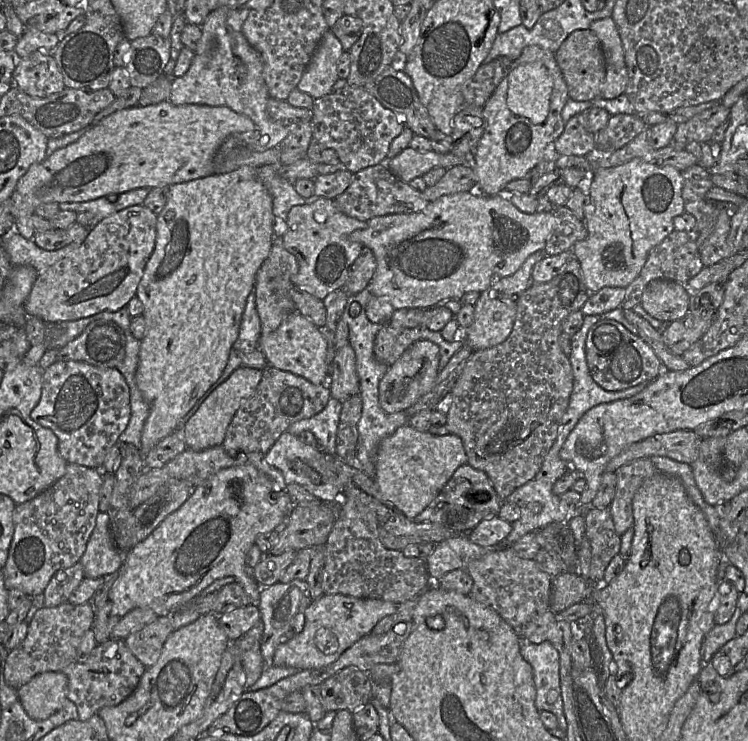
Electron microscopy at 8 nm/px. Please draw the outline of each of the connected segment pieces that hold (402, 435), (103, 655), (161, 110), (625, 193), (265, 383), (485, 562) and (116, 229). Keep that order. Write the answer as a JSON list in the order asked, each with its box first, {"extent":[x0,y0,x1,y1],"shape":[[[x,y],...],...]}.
[{"extent":[374,424,467,519],"shape":[[[406,424],[380,442],[375,454],[374,480],[383,500],[413,519],[440,493],[455,470],[467,463],[463,442],[457,435],[436,436]]]},{"extent":[62,638,146,720],"shape":[[[119,638],[97,644],[85,662],[65,667],[62,672],[68,677],[67,698],[76,705],[78,720],[89,720],[101,708],[123,702],[135,690],[146,669]]]},{"extent":[10,101,255,237],"shape":[[[162,101],[158,104],[148,106],[136,105],[116,111],[92,126],[77,141],[56,150],[51,155],[47,156],[42,162],[34,163],[28,168],[27,172],[18,180],[15,191],[10,197],[17,208],[15,231],[17,231],[23,237],[31,236],[30,232],[34,229],[32,228],[30,219],[35,213],[36,208],[41,204],[50,202],[86,202],[108,196],[109,194],[121,194],[136,188],[171,186],[172,184],[182,183],[212,175],[214,174],[214,158],[221,144],[233,134],[249,132],[254,130],[254,128],[255,124],[249,117],[236,113],[226,106],[208,106],[198,104],[173,105],[170,101]]]},{"extent":[572,158,685,293],"shape":[[[640,158],[610,168],[593,169],[587,180],[590,203],[583,221],[588,235],[572,251],[591,293],[604,287],[626,288],[640,273],[650,250],[673,230],[673,218],[685,212],[680,170],[657,166]]]},{"extent":[222,366,331,457],"shape":[[[268,366],[254,394],[243,401],[233,417],[222,443],[231,457],[239,453],[259,452],[266,454],[280,435],[295,422],[308,419],[321,412],[331,398],[327,384],[314,385],[291,372]]]},{"extent":[465,546,552,629],"shape":[[[511,546],[491,550],[465,567],[473,579],[468,594],[493,608],[509,625],[519,629],[534,616],[550,610],[552,577],[534,559],[519,557]]]},{"extent":[24,204,157,323],"shape":[[[143,204],[129,206],[119,212],[116,212],[103,220],[101,220],[87,235],[81,245],[67,256],[50,266],[44,273],[38,274],[33,284],[32,290],[24,303],[25,312],[28,315],[38,317],[45,323],[58,323],[65,321],[74,321],[81,318],[89,317],[102,311],[118,311],[127,306],[132,297],[136,297],[138,284],[143,276],[144,269],[148,259],[150,258],[156,242],[157,215]]]}]

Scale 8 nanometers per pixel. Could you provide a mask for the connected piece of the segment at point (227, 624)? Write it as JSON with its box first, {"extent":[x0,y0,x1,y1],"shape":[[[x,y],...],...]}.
{"extent":[218,604,261,642],"shape":[[[250,604],[219,615],[218,621],[228,639],[233,642],[260,624],[261,614],[257,604]]]}

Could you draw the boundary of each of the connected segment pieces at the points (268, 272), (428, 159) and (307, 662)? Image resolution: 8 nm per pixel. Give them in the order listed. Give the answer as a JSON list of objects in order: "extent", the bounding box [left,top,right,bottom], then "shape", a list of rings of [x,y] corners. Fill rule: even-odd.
[{"extent":[255,236,298,335],"shape":[[[275,236],[271,252],[256,274],[255,302],[261,321],[261,335],[275,331],[289,313],[297,312],[293,311],[294,302],[289,292],[292,286],[291,276],[297,272],[298,263],[296,257],[285,249],[283,238]]]},{"extent":[386,146,470,183],"shape":[[[411,146],[386,161],[388,168],[406,183],[416,177],[422,177],[434,167],[440,166],[448,169],[456,165],[469,163],[470,158],[460,158],[451,152],[445,154],[437,153],[434,150],[419,152]]]},{"extent":[272,593,399,670],"shape":[[[324,593],[306,609],[301,630],[291,633],[288,639],[277,647],[272,665],[298,670],[320,669],[330,665],[355,642],[369,635],[381,619],[395,613],[398,607],[399,604],[381,599]]]}]

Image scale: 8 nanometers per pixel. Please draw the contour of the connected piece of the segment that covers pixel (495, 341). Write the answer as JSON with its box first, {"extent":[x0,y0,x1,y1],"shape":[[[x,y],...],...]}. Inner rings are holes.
{"extent":[458,251,544,352],"shape":[[[543,251],[532,254],[514,274],[496,279],[488,289],[480,293],[480,297],[474,305],[473,323],[469,328],[458,334],[459,340],[465,341],[465,344],[467,344],[473,352],[492,348],[504,342],[513,329],[517,313],[516,300],[534,283],[532,280],[533,268],[544,256]]]}

